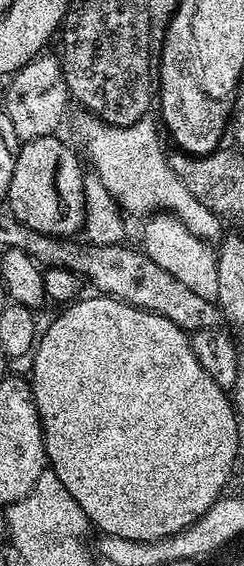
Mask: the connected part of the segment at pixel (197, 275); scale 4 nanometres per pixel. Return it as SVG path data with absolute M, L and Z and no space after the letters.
M154 214L145 221L146 233L142 236L141 247L152 262L174 275L188 286L195 294L211 301L217 301L220 290L220 278L218 277L218 257L215 249L207 241L196 238L188 226L175 220L169 214Z

